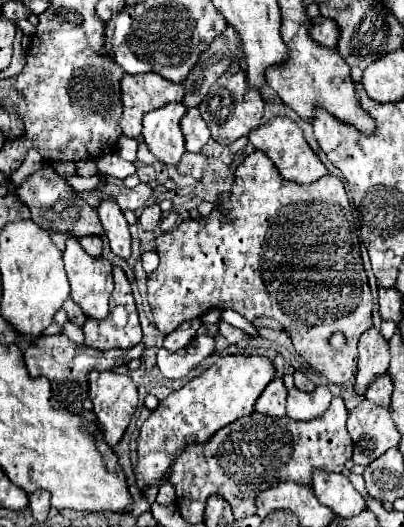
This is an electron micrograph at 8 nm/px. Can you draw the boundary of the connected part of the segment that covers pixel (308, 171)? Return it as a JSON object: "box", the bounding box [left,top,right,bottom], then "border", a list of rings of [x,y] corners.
{"box":[248,118,328,184],"border":[[[274,118],[268,124],[256,128],[254,132],[250,132],[248,140],[262,150],[278,168],[282,180],[286,182],[296,182],[296,184],[312,184],[316,180],[320,180],[322,176],[328,174],[326,166],[320,162],[320,158],[312,152],[312,148],[308,146],[308,142],[304,140],[302,130],[298,128],[298,124],[290,118]]]}

